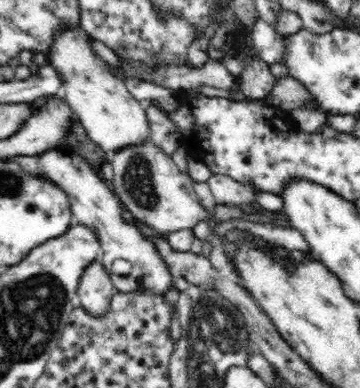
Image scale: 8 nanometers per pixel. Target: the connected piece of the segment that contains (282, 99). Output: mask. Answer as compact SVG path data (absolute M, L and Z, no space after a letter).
M283 76L279 78L273 87L272 96L271 106L279 109L283 114L303 108L313 102L317 106L317 110L325 113L326 121L329 121L329 117L331 117L331 113L323 110L316 102L316 98L294 77Z

